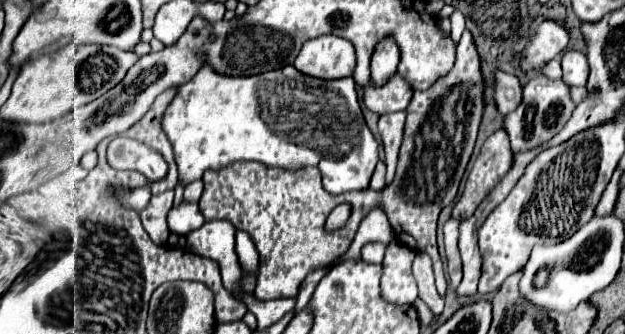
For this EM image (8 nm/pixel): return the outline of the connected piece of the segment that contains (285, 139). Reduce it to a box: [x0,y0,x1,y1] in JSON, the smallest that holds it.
[162,65,378,195]

